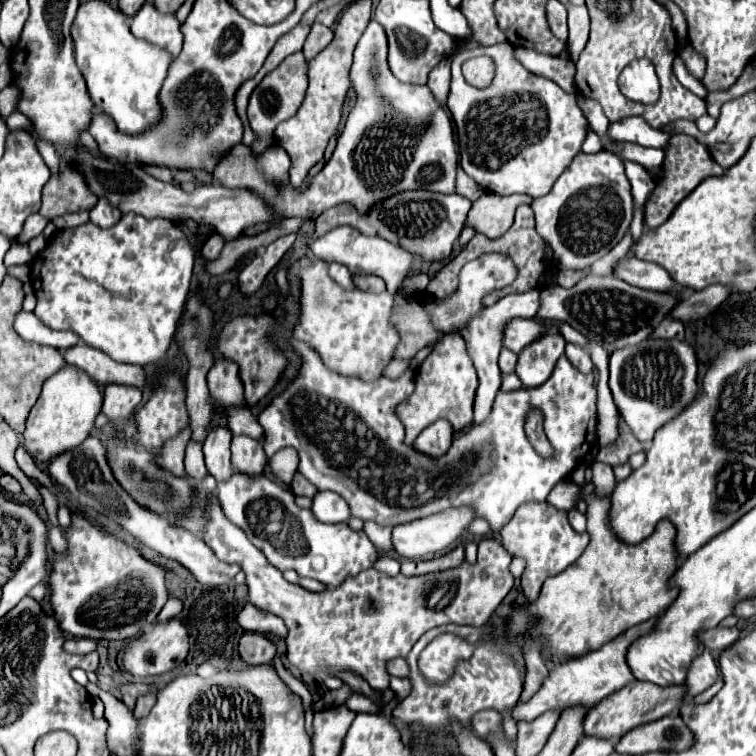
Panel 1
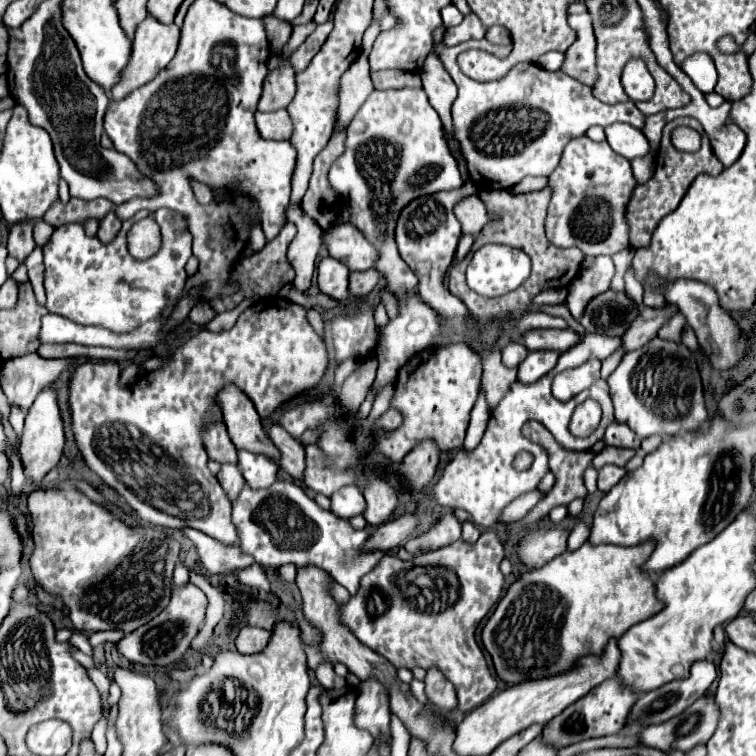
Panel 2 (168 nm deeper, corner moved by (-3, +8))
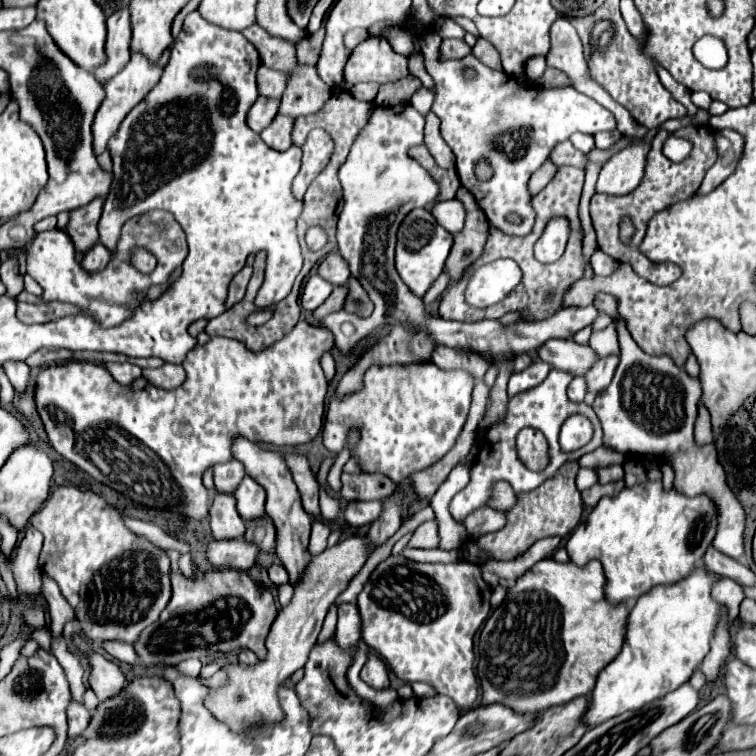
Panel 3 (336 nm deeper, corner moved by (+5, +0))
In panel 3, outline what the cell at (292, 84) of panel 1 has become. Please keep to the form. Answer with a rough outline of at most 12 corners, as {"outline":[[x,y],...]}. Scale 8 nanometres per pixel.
{"outline":[[258,98],[246,124],[262,132],[276,116],[280,100]]}

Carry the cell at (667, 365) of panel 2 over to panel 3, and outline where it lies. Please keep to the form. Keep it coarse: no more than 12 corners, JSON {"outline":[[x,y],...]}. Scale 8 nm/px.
{"outline":[[618,328],[592,404],[602,446],[672,466],[718,508],[712,546],[744,554],[746,514],[716,448],[694,440],[698,378]]}

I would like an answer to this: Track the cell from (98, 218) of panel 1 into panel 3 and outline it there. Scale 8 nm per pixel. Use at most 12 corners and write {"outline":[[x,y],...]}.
{"outline":[[104,244],[92,246],[82,260],[86,272],[100,272],[112,254]]}

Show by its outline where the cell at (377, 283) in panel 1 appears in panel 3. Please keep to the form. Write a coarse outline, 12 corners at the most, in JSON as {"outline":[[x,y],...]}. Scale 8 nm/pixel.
{"outline":[[336,286],[320,308],[312,312],[318,322],[342,310],[346,286]]}

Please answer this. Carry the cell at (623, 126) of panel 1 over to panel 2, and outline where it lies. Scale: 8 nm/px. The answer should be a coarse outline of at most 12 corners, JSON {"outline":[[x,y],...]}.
{"outline":[[434,52],[458,86],[452,120],[478,190],[550,176],[590,126],[646,116],[532,62],[476,82]]}

